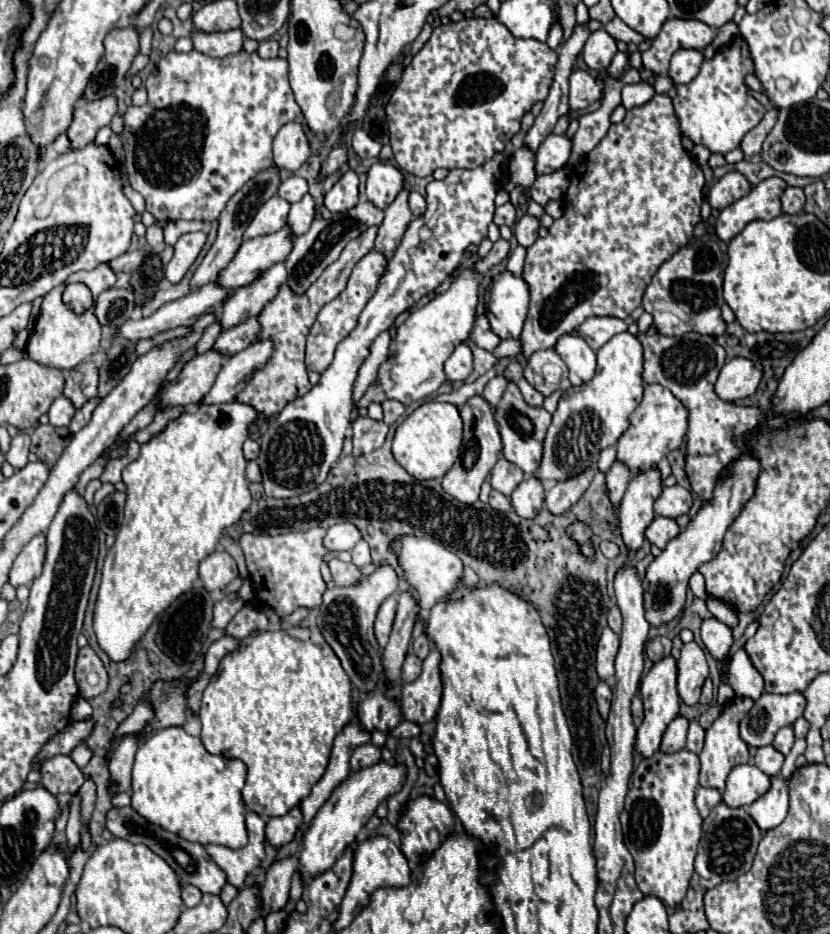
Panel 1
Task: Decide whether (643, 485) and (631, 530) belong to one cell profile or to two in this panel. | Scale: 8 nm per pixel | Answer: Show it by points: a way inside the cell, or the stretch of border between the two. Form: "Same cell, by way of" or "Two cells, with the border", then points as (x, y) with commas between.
Same cell, by way of (636, 518)

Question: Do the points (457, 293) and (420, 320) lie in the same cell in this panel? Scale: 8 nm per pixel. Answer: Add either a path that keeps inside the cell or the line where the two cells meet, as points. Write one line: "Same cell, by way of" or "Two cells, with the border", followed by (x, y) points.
Same cell, by way of (440, 312)

